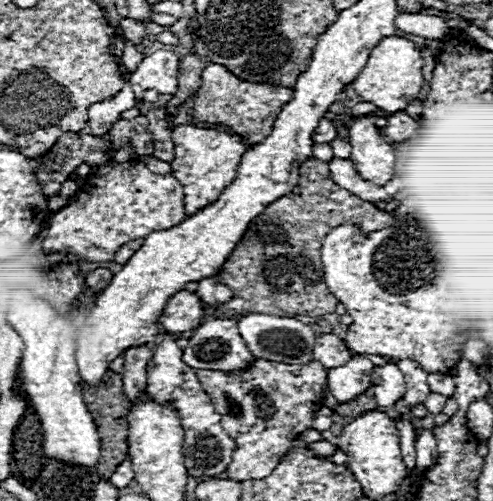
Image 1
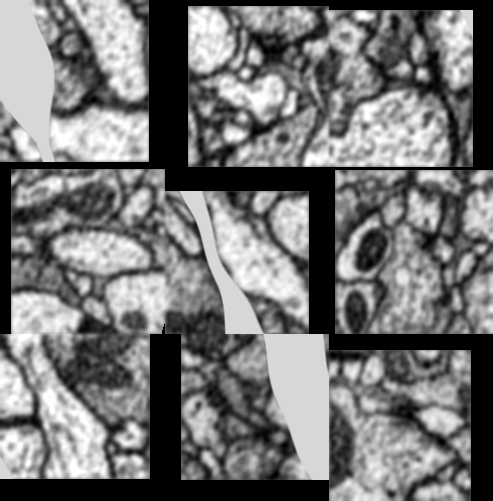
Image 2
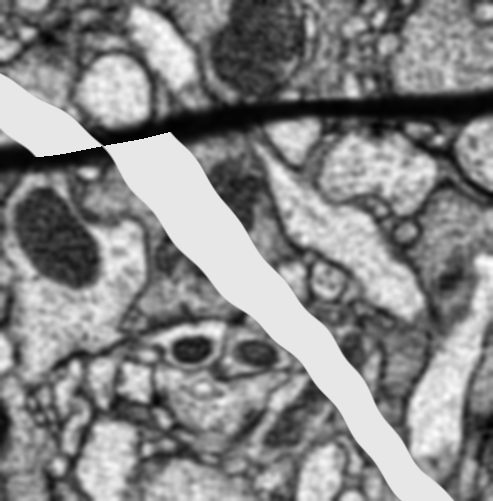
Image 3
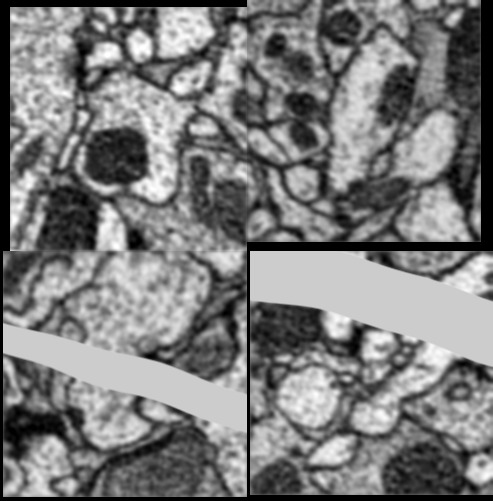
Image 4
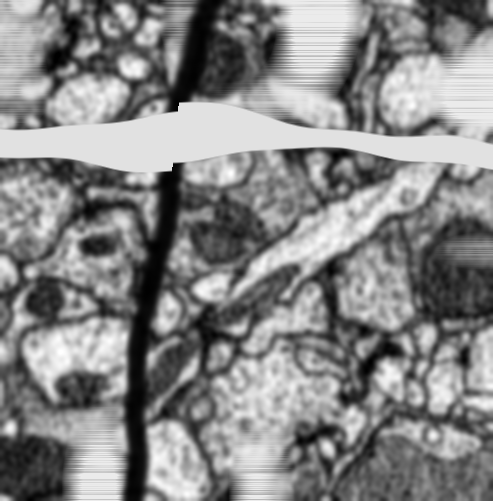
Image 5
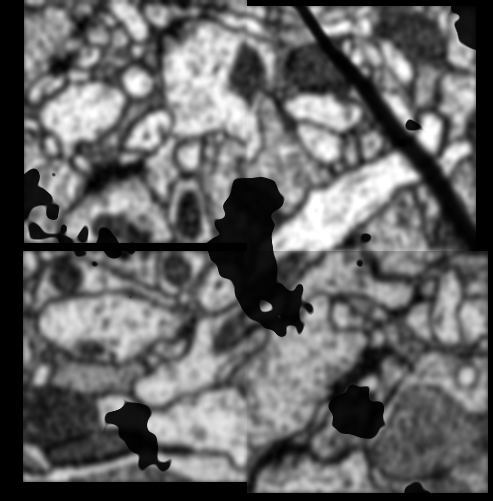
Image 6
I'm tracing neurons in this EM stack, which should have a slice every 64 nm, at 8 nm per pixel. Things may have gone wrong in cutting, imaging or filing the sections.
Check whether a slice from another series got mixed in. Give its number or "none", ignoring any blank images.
none

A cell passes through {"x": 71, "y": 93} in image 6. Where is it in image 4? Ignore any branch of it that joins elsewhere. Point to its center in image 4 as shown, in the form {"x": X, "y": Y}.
{"x": 182, "y": 26}

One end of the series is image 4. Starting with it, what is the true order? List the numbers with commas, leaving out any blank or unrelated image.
4, 5, 6, 1, 2, 3

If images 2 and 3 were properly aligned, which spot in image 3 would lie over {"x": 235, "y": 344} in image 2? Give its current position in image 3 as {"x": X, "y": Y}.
{"x": 277, "y": 78}

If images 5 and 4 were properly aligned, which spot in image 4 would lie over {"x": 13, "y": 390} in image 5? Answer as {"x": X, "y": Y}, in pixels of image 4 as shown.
{"x": 417, "y": 22}

